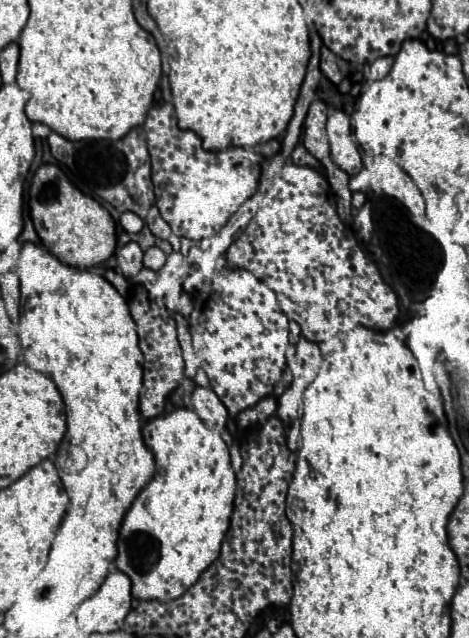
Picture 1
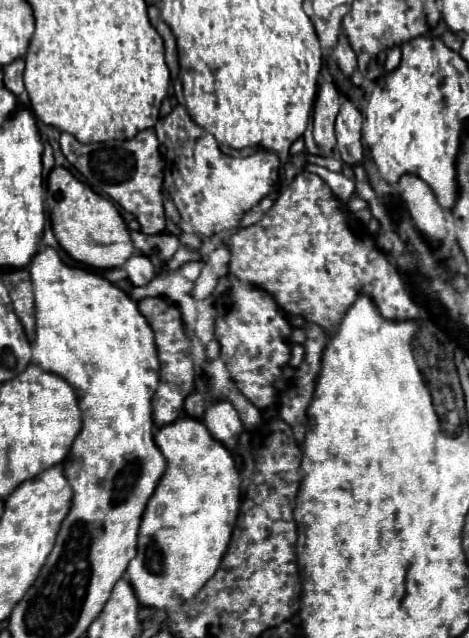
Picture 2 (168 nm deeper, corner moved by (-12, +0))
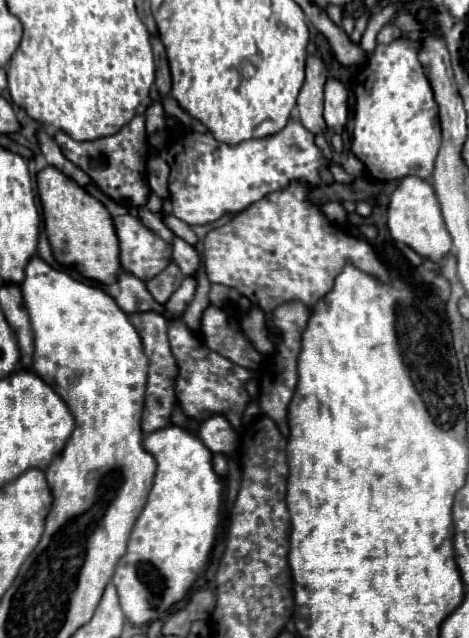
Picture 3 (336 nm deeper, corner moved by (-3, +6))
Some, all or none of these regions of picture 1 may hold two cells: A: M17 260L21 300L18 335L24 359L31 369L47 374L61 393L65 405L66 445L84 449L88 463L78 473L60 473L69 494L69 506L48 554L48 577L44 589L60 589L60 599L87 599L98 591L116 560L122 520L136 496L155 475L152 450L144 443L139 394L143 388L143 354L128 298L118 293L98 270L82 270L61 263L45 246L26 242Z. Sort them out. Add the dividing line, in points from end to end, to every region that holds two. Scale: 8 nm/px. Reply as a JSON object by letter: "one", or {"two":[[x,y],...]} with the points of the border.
{"A":"one"}

